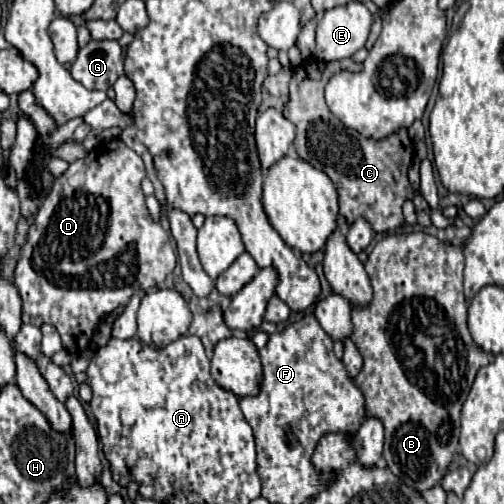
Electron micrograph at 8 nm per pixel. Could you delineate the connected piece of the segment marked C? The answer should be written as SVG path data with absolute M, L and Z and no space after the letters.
M342 59L338 63L302 63L292 73L290 101L284 105L284 117L296 127L294 149L298 157L326 173L336 185L340 195L340 215L344 215L350 225L362 217L376 233L388 233L402 227L402 205L408 199L414 199L414 191L408 181L408 167L414 157L414 145L406 131L400 131L398 135L382 141L364 139L358 135L358 131L348 129L338 119L334 119L334 115L330 115L330 109L324 101L324 87L332 75L344 69L362 71L362 65L352 63L352 59Z

